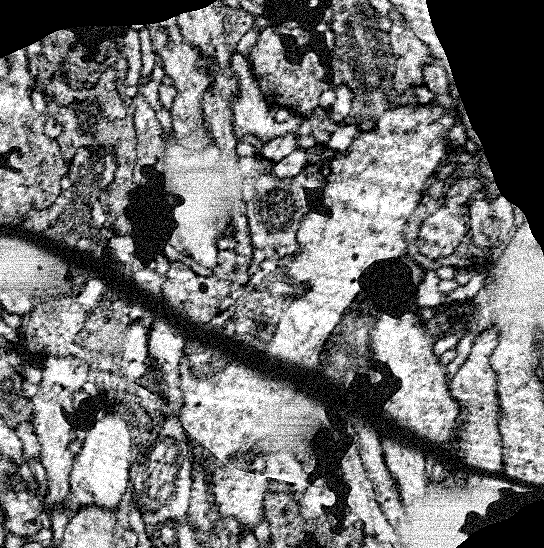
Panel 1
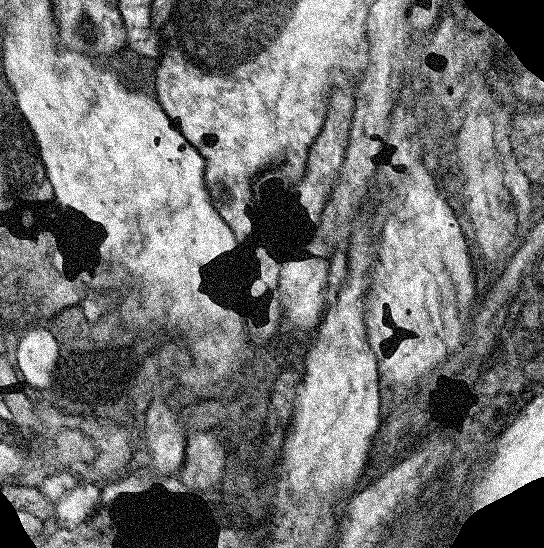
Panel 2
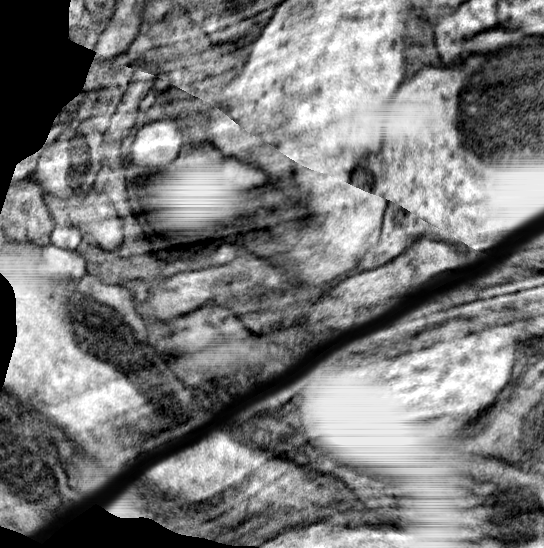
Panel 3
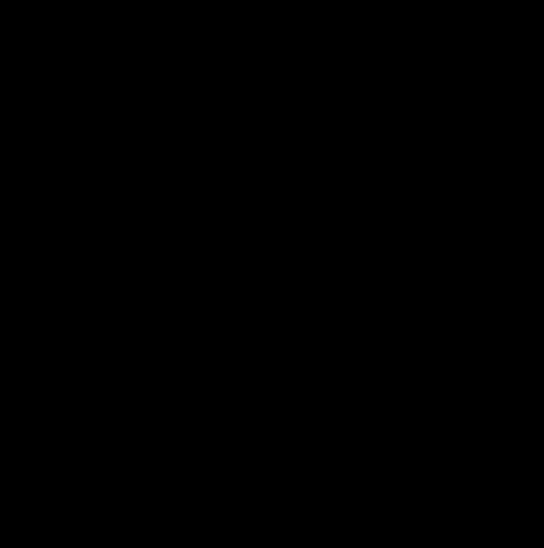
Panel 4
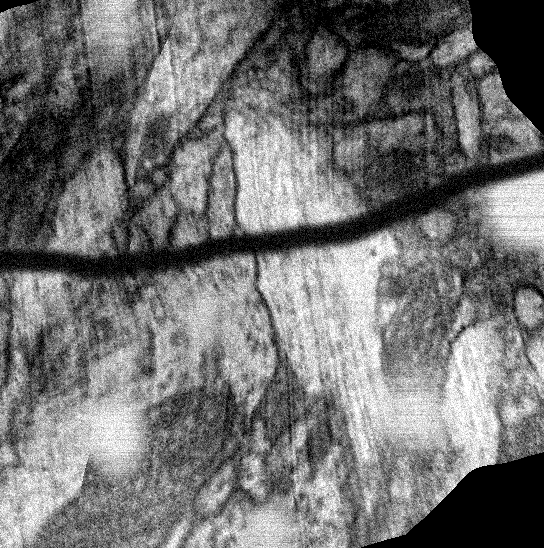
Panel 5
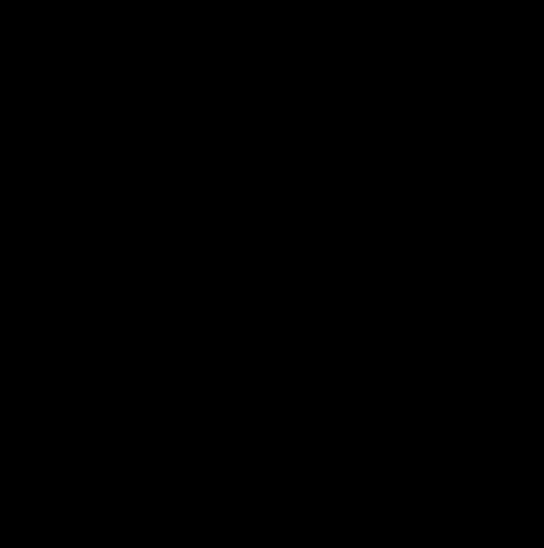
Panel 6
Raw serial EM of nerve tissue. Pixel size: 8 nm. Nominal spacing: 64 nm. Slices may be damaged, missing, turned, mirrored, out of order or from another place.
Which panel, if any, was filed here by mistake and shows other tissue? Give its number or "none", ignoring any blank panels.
1

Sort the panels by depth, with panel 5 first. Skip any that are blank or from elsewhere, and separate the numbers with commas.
5, 2, 3

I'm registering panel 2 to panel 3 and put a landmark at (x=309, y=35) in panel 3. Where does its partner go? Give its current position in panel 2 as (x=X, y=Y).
(x=85, y=151)

